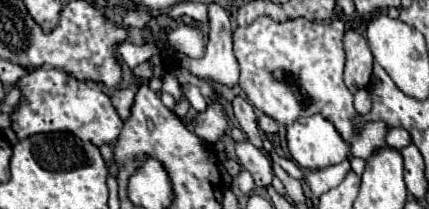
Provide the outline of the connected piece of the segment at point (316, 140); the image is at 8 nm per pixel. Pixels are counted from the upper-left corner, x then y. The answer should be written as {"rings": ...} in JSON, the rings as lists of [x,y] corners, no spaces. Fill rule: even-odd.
{"rings":[[[320,114],[298,118],[288,126],[288,150],[292,160],[308,170],[340,164],[348,158],[350,144],[340,138],[334,124]]]}

